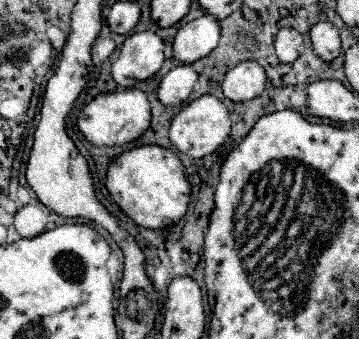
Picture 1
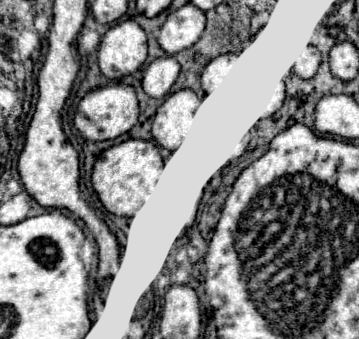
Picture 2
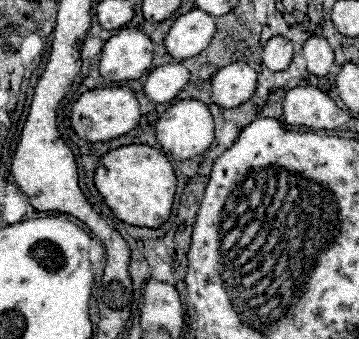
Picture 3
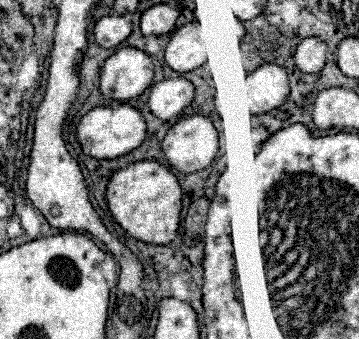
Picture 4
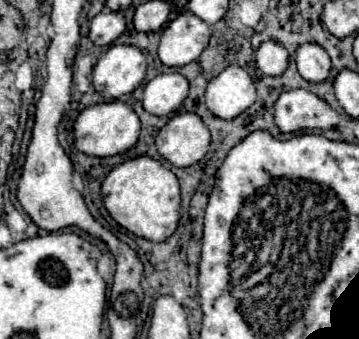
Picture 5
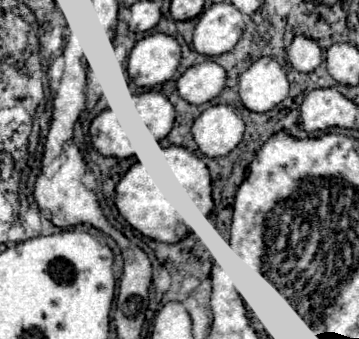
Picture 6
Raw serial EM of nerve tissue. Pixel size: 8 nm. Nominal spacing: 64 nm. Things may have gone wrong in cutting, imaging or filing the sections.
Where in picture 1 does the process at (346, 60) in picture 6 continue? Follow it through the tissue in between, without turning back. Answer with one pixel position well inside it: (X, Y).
(325, 39)

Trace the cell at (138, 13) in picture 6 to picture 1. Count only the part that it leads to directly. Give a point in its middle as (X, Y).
(123, 17)

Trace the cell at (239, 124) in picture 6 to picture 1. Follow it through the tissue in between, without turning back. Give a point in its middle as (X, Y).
(202, 126)

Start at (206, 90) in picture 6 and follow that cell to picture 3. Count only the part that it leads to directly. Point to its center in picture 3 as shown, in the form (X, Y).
(165, 83)

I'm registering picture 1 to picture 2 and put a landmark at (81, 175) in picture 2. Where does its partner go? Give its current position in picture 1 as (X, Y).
(99, 185)

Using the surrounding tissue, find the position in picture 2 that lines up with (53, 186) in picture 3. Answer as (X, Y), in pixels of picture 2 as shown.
(57, 185)

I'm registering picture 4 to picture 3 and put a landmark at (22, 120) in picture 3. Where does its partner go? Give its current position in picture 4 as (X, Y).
(25, 140)

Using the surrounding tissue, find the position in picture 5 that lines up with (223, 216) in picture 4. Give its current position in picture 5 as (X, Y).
(218, 209)

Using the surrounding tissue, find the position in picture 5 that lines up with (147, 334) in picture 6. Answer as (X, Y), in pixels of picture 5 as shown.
(143, 330)

